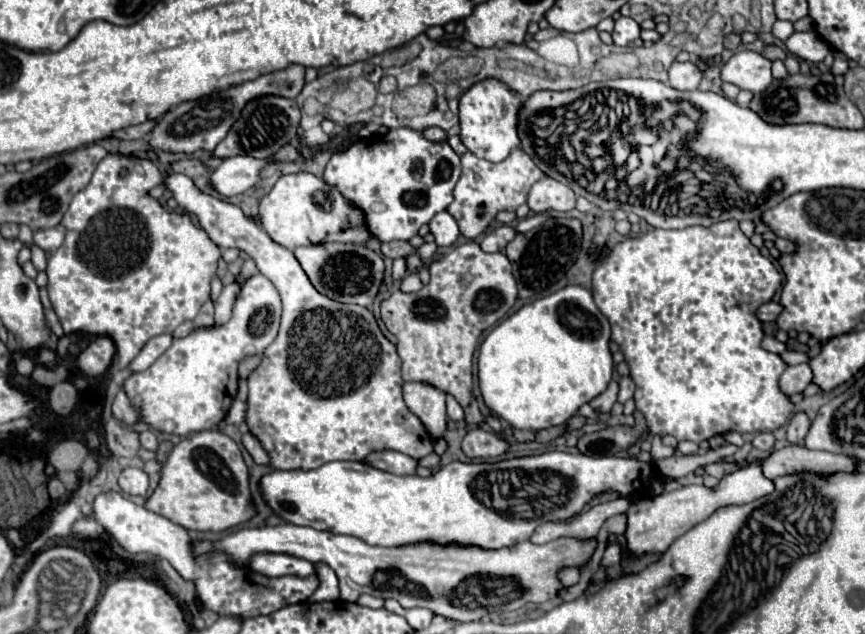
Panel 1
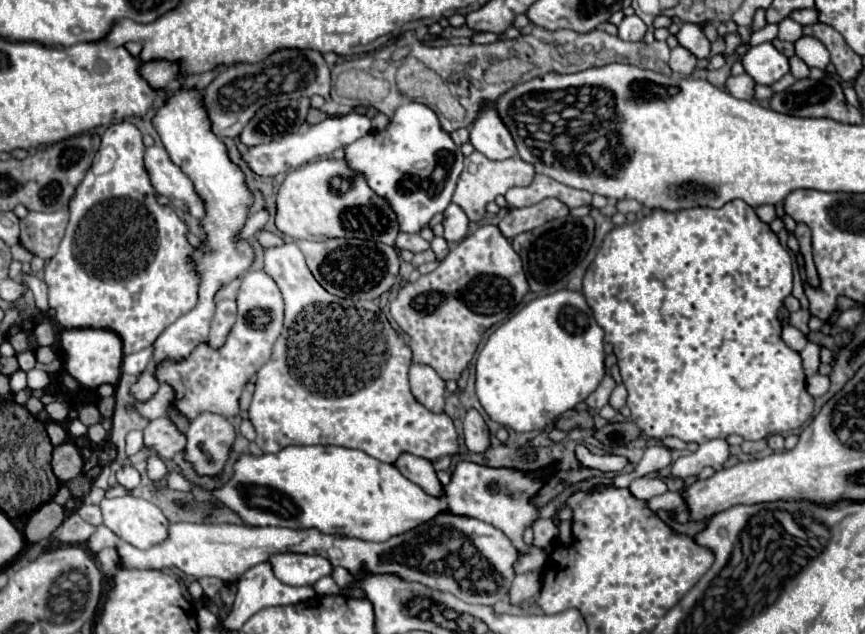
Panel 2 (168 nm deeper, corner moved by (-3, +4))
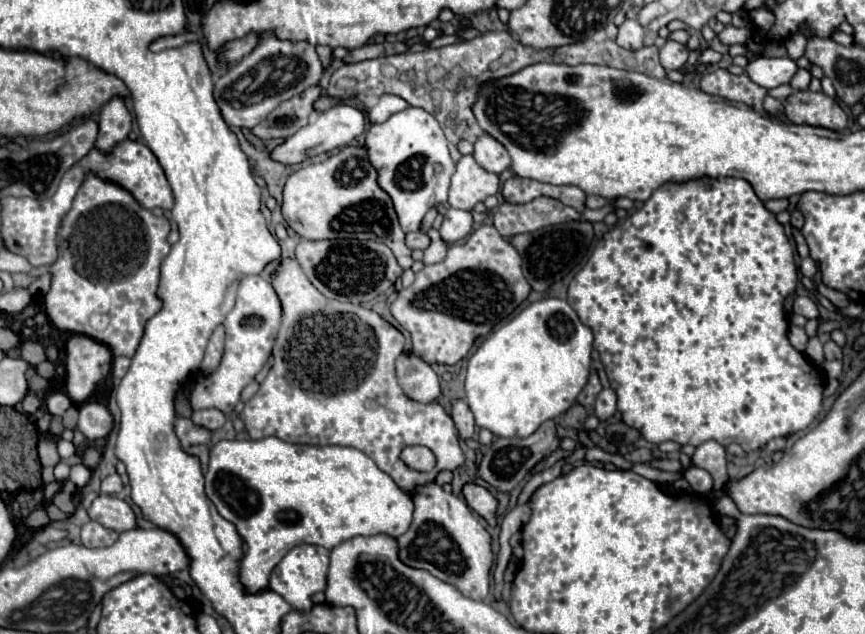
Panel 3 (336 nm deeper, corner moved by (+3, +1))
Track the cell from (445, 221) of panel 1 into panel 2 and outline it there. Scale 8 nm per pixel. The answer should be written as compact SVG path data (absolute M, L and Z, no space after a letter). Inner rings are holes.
M449 204L443 212L443 226L447 242L461 242L467 236L469 218L457 204Z

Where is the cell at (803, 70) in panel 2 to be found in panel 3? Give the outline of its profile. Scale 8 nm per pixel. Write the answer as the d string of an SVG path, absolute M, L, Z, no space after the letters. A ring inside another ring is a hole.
M799 69L797 73L795 73L795 77L791 79L791 87L795 89L795 91L799 91L799 89L805 89L807 85L809 85L809 81L811 81L811 73L807 71L807 69Z

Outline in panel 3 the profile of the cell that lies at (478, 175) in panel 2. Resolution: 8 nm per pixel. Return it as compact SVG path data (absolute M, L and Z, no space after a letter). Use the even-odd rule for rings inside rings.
M473 155L459 159L457 169L451 177L449 205L455 209L471 211L479 201L485 201L489 195L497 195L499 175L477 165Z

